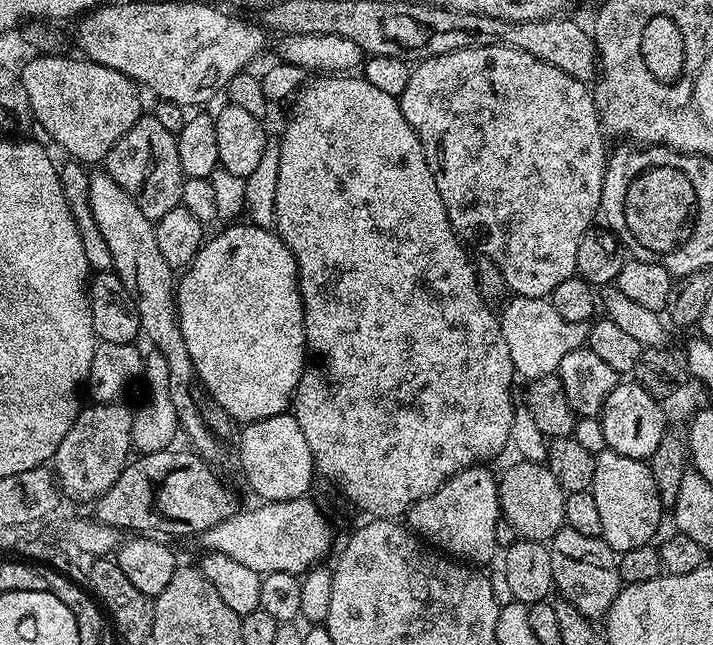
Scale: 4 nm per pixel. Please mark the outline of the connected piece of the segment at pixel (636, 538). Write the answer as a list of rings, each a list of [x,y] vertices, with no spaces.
[[[607,450],[597,451],[595,458],[594,482],[590,491],[594,494],[594,503],[602,517],[602,539],[617,554],[651,545],[657,539],[660,519],[666,516],[658,486],[654,486],[651,467],[645,461],[626,458],[626,454]]]

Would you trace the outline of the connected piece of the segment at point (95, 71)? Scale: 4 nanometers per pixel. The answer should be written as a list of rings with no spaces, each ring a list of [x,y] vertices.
[[[39,54],[31,57],[19,69],[22,78],[22,86],[26,86],[26,94],[30,98],[30,110],[32,119],[37,125],[44,127],[44,132],[60,148],[68,151],[71,159],[80,161],[85,166],[99,165],[108,152],[134,126],[134,122],[142,115],[140,109],[140,92],[135,80],[131,80],[126,74],[114,70],[110,66],[95,64],[93,60],[79,58],[75,60],[71,54],[62,56],[42,56]]]

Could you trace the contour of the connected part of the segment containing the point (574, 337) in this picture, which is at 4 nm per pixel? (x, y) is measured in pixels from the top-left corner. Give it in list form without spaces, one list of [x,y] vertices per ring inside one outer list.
[[[513,295],[505,303],[502,311],[499,313],[499,317],[502,338],[506,338],[506,350],[510,350],[510,362],[512,363],[513,373],[517,377],[524,376],[523,379],[525,381],[537,380],[543,376],[553,375],[559,369],[562,358],[566,358],[566,354],[570,354],[570,350],[585,347],[588,339],[588,324],[566,322],[566,318],[562,318],[558,314],[558,310],[554,310],[554,306],[547,299],[535,300],[529,296]]]

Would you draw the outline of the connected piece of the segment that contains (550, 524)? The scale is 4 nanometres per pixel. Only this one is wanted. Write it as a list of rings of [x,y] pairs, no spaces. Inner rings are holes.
[[[517,459],[504,473],[499,473],[500,515],[508,520],[516,531],[517,537],[526,540],[550,542],[554,534],[565,527],[564,498],[558,478],[550,474],[547,463],[534,460]]]

